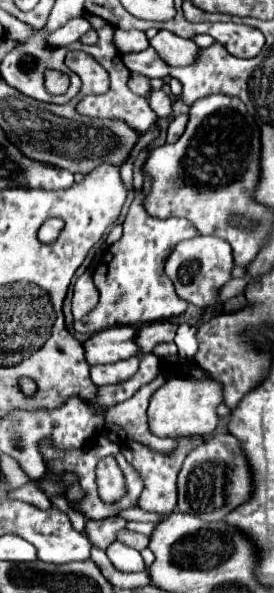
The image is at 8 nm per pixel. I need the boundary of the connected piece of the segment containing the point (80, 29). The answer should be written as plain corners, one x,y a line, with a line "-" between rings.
84,16
72,18
72,20
68,20
64,26
60,26
58,30
48,32
46,42
48,42
48,44
54,44
54,46
68,46
68,44
74,44
74,42
76,42
82,34
86,34
88,30
90,30
88,18
84,18

